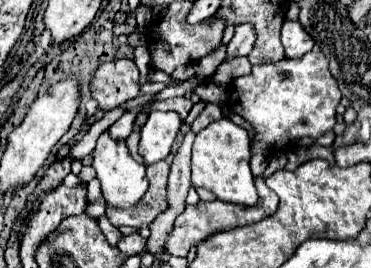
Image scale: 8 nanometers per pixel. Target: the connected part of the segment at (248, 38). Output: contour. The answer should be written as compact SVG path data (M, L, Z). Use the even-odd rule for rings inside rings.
M241 24L235 28L233 40L227 44L227 58L247 56L255 44L255 30L251 24Z

